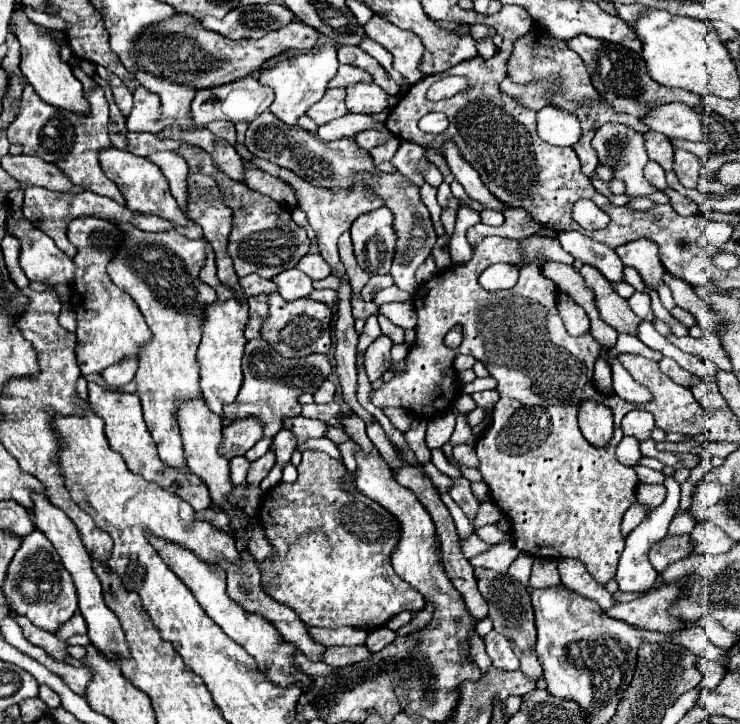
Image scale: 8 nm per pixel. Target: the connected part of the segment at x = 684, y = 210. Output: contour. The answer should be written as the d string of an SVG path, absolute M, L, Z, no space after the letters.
M663 189L663 193L669 197L669 203L675 207L675 211L677 211L679 215L695 215L695 213L699 213L699 205L693 203L691 199L679 195L677 191L673 191L673 189Z

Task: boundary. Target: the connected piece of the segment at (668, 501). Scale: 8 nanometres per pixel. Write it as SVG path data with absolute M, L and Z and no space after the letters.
M667 477L667 479L663 481L663 485L665 485L665 489L667 489L665 501L663 501L659 507L655 507L653 511L649 511L647 517L629 533L629 537L627 537L627 541L625 541L625 551L623 551L621 559L619 559L619 569L617 569L617 577L615 577L617 583L619 583L619 591L645 593L645 591L649 591L649 589L655 585L655 581L657 581L657 571L655 571L653 565L649 563L647 553L649 553L653 541L661 541L661 539L667 535L667 527L669 527L669 523L671 523L671 519L673 519L673 515L677 513L677 507L679 507L679 483L677 483L673 477Z

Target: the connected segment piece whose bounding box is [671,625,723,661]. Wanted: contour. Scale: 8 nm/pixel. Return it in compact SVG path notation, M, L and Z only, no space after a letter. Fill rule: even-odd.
M699 625L693 627L685 627L683 631L671 633L671 643L681 645L685 649L689 649L691 653L695 653L697 657L703 657L707 661L719 661L723 649L715 647L709 637L705 635L705 631Z

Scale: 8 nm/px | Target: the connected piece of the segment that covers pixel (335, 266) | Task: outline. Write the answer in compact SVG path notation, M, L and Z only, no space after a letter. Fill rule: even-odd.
M235 143L235 149L237 149L237 153L239 153L245 161L249 161L249 163L253 163L255 167L263 169L265 173L269 173L269 175L285 181L285 183L295 191L297 207L307 213L309 225L311 225L311 227L315 229L315 233L317 233L317 245L319 245L321 257L331 265L331 275L337 275L337 277L343 279L343 277L345 277L345 267L343 267L341 261L339 261L337 239L341 237L341 233L345 233L345 231L351 227L351 223L355 221L355 217L359 217L361 213L367 213L369 209L379 209L379 207L383 205L383 201L379 201L379 197L375 197L369 189L365 189L365 187L361 185L361 179L363 179L363 177L357 177L357 179L355 179L355 189L353 189L351 193L345 193L345 191L331 193L329 189L319 189L319 187L309 185L307 181L303 181L303 179L297 177L295 173L291 173L289 169L283 169L283 167L279 167L279 165L275 165L275 163L257 159L257 157L251 155L251 153L245 149L245 145L241 145L241 143ZM371 199L373 199L373 201L371 201Z

